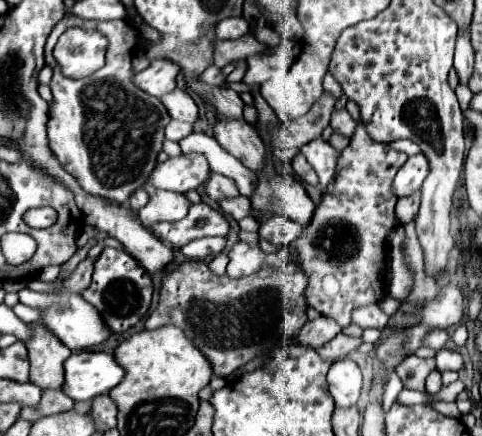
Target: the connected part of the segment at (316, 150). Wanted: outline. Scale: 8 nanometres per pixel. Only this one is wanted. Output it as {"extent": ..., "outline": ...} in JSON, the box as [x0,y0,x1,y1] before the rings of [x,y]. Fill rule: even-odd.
{"extent":[301,139,339,191],"outline":[[[315,139],[311,143],[307,143],[301,153],[307,157],[309,165],[315,169],[315,173],[319,175],[319,189],[323,191],[329,181],[333,179],[335,175],[335,169],[337,169],[337,157],[339,157],[339,151],[325,139]]]}

